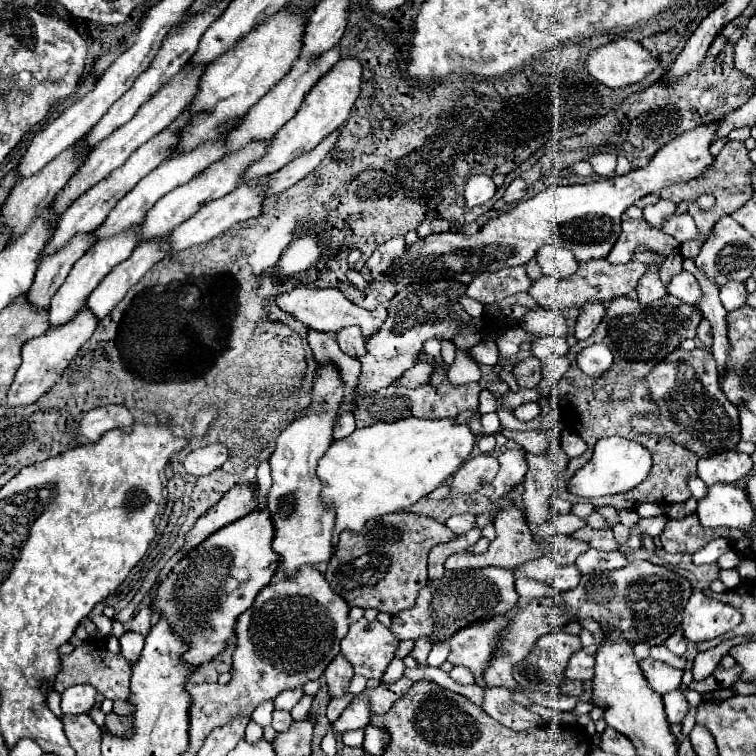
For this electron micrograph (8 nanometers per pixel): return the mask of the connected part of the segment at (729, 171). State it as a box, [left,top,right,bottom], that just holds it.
[661,140,753,258]

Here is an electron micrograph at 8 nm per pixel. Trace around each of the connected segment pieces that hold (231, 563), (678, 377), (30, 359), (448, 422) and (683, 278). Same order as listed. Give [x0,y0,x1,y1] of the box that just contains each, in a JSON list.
[[153,510,279,666],[631,348,739,456],[7,304,99,406],[317,418,475,534],[669,272,701,306]]

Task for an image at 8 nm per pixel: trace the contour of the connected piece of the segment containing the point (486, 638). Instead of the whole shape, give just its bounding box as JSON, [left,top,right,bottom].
[447,614,509,686]

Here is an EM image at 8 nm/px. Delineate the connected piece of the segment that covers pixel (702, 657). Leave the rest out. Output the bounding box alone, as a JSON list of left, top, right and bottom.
[693,642,729,680]

